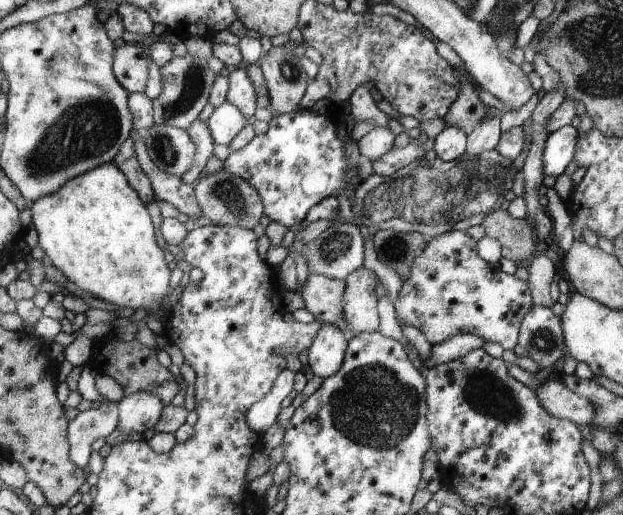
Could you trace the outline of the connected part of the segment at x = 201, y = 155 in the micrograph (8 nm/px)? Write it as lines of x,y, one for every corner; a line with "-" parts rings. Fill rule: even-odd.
199,118
186,131
191,135
191,141
195,145
196,151
191,169
181,177
183,183
191,185
200,179
200,173
213,155
212,151
215,143
213,142
213,137
211,136
208,126
205,122
200,121

